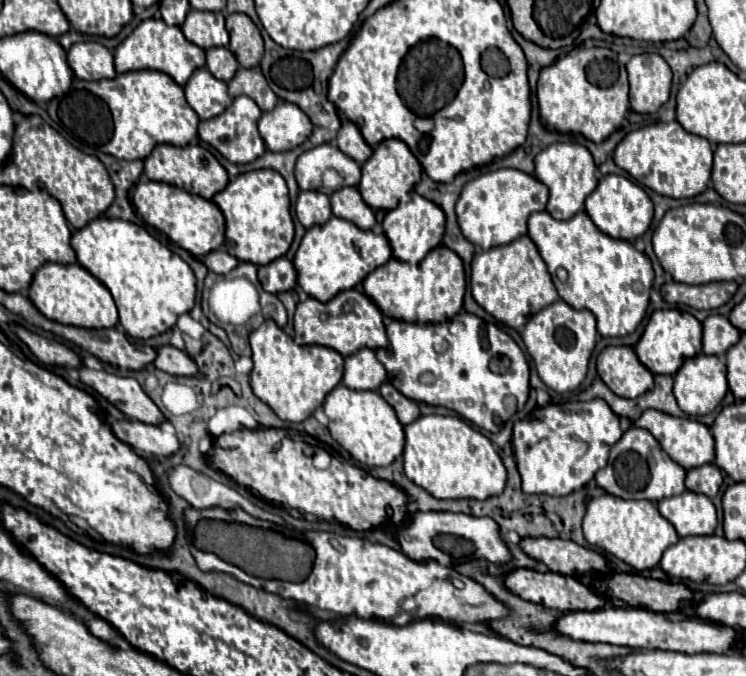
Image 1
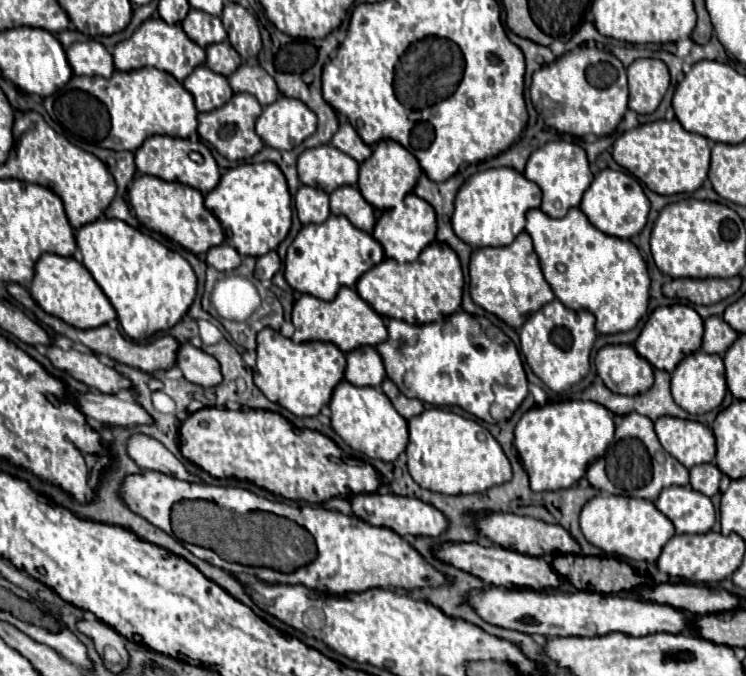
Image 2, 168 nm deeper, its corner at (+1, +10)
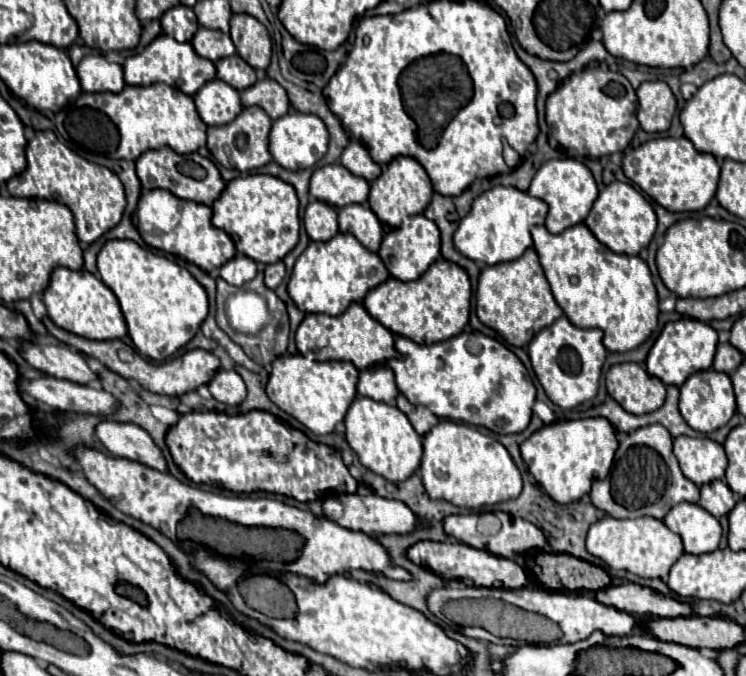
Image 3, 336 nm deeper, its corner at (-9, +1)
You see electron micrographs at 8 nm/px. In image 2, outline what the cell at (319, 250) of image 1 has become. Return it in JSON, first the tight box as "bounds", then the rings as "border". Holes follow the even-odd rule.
{"bounds":[284,215,384,301],"border":[[[330,215],[324,223],[310,223],[310,225],[304,225],[300,229],[296,239],[288,247],[284,275],[286,275],[286,281],[290,283],[292,289],[296,289],[300,293],[310,293],[310,295],[324,299],[324,301],[332,301],[340,287],[354,287],[358,277],[362,273],[366,273],[368,269],[372,269],[374,265],[378,265],[382,259],[384,259],[384,249],[372,237],[372,233],[366,233],[366,231],[354,227],[344,215]]]}

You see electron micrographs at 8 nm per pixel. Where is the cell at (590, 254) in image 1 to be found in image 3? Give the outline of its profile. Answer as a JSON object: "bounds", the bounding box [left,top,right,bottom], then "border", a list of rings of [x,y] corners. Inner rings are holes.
{"bounds":[530,224,659,352],"border":[[[534,224],[530,228],[530,238],[532,238],[532,248],[538,252],[546,280],[550,282],[554,300],[558,302],[564,316],[574,326],[600,328],[604,332],[604,346],[610,352],[634,350],[650,338],[650,334],[658,326],[659,298],[656,288],[654,288],[654,282],[652,282],[652,276],[650,276],[650,270],[642,258],[614,254],[604,244],[600,244],[596,240],[596,236],[584,224],[576,224],[560,234],[550,234],[544,224]]]}

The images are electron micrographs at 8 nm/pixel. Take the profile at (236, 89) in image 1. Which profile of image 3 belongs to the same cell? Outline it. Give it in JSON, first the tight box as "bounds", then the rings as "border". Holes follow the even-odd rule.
{"bounds":[240,78,290,120],"border":[[[272,78],[258,80],[254,86],[240,92],[242,106],[260,106],[272,120],[284,116],[290,108],[286,90]]]}

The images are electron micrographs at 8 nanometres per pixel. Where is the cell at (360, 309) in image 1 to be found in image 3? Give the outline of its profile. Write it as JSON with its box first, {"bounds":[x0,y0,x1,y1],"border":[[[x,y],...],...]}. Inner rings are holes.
{"bounds":[296,302,396,370],"border":[[[358,302],[350,304],[348,310],[340,316],[306,314],[306,318],[296,330],[296,346],[298,352],[308,360],[344,360],[352,362],[358,370],[366,370],[366,366],[374,364],[384,364],[396,354],[394,334],[388,328],[384,328],[378,320],[374,320]]]}

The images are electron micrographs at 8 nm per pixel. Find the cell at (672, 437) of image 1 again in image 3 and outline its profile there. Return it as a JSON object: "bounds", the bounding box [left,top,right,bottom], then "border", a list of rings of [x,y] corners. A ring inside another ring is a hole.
{"bounds":[674,436,728,486],"border":[[[678,436],[674,440],[674,454],[682,464],[682,474],[696,486],[724,478],[728,466],[726,452],[710,438]]]}

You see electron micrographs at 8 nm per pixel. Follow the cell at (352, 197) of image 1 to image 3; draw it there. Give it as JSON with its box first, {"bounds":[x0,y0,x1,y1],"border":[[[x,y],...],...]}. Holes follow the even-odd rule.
{"bounds":[338,204,382,252],"border":[[[350,204],[338,210],[338,226],[344,234],[354,234],[362,246],[376,252],[382,242],[382,224],[364,204]]]}

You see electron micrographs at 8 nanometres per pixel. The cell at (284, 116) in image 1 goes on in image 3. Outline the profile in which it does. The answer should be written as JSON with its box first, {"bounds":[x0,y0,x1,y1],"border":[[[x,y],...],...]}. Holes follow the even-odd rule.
{"bounds":[270,112,328,170],"border":[[[288,112],[286,116],[274,120],[270,132],[270,154],[274,162],[286,170],[304,170],[314,166],[328,150],[328,130],[324,122],[314,114],[302,112]]]}

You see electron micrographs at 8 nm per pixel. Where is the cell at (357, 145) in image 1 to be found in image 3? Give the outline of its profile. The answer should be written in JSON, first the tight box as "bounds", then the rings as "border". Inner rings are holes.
{"bounds":[340,140,380,182],"border":[[[350,140],[350,144],[346,146],[346,150],[342,152],[340,162],[352,174],[356,174],[356,176],[360,176],[360,178],[364,178],[368,182],[372,182],[380,174],[380,166],[370,158],[368,150],[358,140]]]}

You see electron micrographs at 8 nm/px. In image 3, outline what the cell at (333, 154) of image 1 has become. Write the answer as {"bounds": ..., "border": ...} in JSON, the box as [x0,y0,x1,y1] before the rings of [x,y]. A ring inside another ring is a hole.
{"bounds":[310,164,368,208],"border":[[[330,164],[318,168],[310,180],[310,194],[334,208],[348,204],[366,204],[368,182],[360,176],[348,172],[342,164]]]}

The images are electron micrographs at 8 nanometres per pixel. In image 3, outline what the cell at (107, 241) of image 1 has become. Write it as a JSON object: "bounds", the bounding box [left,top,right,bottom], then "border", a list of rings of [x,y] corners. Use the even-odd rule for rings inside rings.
{"bounds":[98,240,208,360],"border":[[[110,240],[104,244],[104,248],[98,254],[98,272],[102,276],[102,282],[116,294],[126,324],[128,324],[128,334],[136,346],[136,350],[144,358],[152,360],[166,360],[180,348],[184,348],[194,334],[200,330],[200,324],[208,316],[208,296],[206,290],[198,284],[198,280],[182,266],[170,262],[164,256],[158,256],[154,252],[146,252],[132,240]]]}

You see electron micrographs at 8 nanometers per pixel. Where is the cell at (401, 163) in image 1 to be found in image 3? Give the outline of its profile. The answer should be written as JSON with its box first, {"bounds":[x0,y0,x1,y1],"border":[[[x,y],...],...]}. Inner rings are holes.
{"bounds":[368,156,434,228],"border":[[[398,156],[394,158],[386,170],[370,184],[370,198],[368,204],[374,210],[374,214],[378,214],[380,222],[398,228],[402,224],[404,218],[414,216],[414,214],[422,214],[426,210],[426,206],[430,204],[430,198],[434,194],[432,182],[426,174],[426,170],[408,156]]]}

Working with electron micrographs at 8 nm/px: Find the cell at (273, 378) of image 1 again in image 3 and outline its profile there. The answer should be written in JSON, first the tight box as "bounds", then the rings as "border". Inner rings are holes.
{"bounds":[266,354,358,434],"border":[[[288,354],[274,360],[266,392],[280,410],[294,416],[314,434],[330,434],[344,420],[348,406],[356,398],[356,382],[358,370],[352,362],[312,362],[300,354]]]}

